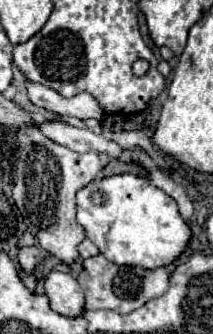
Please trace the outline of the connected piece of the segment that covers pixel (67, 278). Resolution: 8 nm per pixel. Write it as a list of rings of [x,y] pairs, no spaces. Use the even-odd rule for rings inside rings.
[[[50,272],[44,280],[44,290],[50,300],[50,306],[62,316],[82,316],[84,308],[84,294],[78,286],[78,280],[66,272]]]

